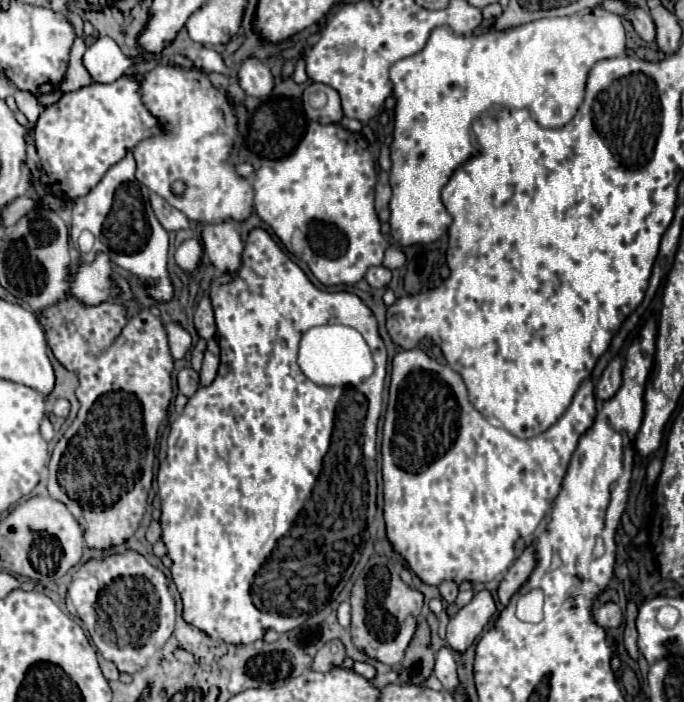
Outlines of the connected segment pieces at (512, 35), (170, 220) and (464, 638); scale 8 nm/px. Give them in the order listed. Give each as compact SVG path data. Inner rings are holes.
M593 7L569 17L551 17L551 19L539 19L533 23L525 23L519 27L513 27L509 31L503 33L481 33L481 35L453 35L447 27L437 27L425 49L417 55L405 57L401 61L397 61L391 67L391 81L395 87L395 97L397 97L397 107L395 107L395 131L393 131L393 143L391 143L391 173L389 173L389 181L391 181L391 189L393 189L393 197L391 197L391 237L407 247L407 245L415 245L415 243L433 243L437 241L443 233L447 233L449 223L451 223L451 215L445 211L445 205L441 203L441 189L445 187L445 183L449 181L449 177L455 173L455 169L466 161L469 157L478 152L478 147L473 142L473 133L471 133L471 125L475 119L479 119L479 115L483 115L485 111L491 111L493 107L497 107L497 103L501 105L509 105L509 107L517 107L517 109L529 109L533 113L533 117L537 119L537 123L541 127L563 127L565 123L569 123L573 119L573 115L577 113L577 107L581 105L581 99L585 95L585 79L589 73L589 67L593 67L593 63L601 61L601 59L609 59L609 57L619 57L625 53L625 29L623 23L617 15L607 13L601 7Z
M151 193L151 207L153 207L153 213L157 215L159 223L167 231L179 231L179 229L189 227L189 219L179 209L171 207L165 199L161 199L157 193Z
M479 591L447 625L447 643L453 651L465 653L495 613L495 601L489 591Z

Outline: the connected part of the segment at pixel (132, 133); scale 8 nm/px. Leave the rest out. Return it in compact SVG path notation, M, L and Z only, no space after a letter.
M121 77L115 83L101 85L91 83L89 87L81 87L77 91L65 93L57 103L45 107L35 125L35 147L41 157L43 171L47 175L49 193L57 195L57 191L65 191L71 199L87 195L107 173L109 167L119 163L129 149L133 149L141 139L155 135L159 131L159 121L145 111L139 95L139 83L133 77Z

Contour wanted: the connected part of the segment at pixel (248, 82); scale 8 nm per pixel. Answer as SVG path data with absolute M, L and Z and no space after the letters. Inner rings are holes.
M249 59L239 67L239 85L247 95L265 97L273 91L275 77L269 67L265 67L261 61Z

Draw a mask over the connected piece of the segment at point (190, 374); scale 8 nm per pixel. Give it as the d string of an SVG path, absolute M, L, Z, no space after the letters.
M191 367L181 369L179 375L177 375L177 387L179 387L179 391L181 391L183 395L191 397L191 395L199 389L199 375L197 375Z

